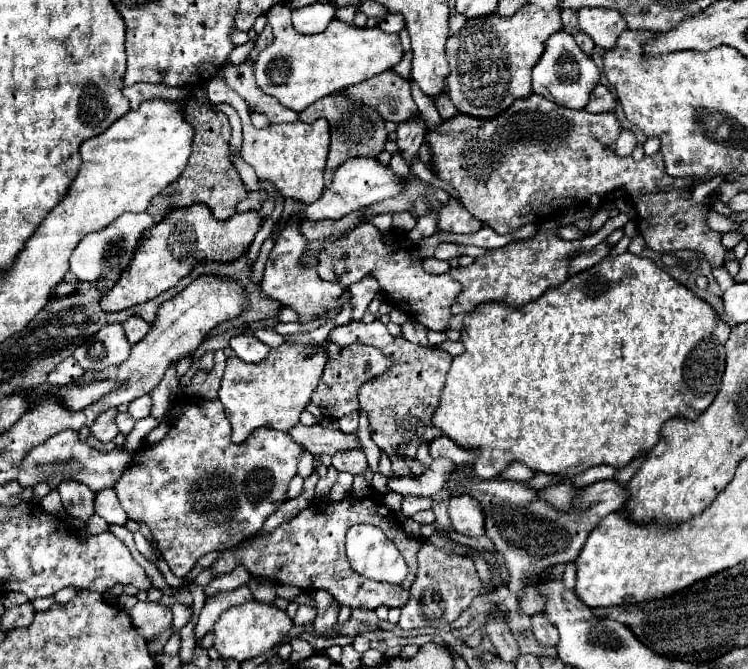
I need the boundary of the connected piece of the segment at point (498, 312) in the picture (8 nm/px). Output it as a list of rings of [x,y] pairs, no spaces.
[[[623,253],[615,259],[603,259],[595,267],[567,279],[563,285],[555,289],[549,289],[545,295],[535,299],[535,303],[531,301],[521,309],[511,309],[501,303],[483,303],[475,311],[465,315],[465,327],[461,333],[463,333],[461,343],[465,345],[465,353],[453,357],[445,389],[441,395],[441,403],[433,417],[433,425],[441,429],[441,433],[447,435],[451,441],[455,441],[459,447],[479,451],[477,461],[473,463],[475,477],[495,479],[513,461],[525,463],[533,471],[543,471],[547,475],[563,475],[563,477],[579,475],[593,465],[611,465],[615,469],[623,469],[641,453],[647,453],[659,441],[659,431],[665,421],[673,417],[695,419],[703,413],[703,409],[707,409],[713,403],[721,387],[721,377],[725,369],[725,341],[729,339],[731,327],[717,317],[717,313],[709,303],[705,303],[687,287],[671,279],[663,269],[655,265],[655,261],[633,253]]]

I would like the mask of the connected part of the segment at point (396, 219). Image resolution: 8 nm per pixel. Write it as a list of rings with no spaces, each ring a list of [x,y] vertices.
[[[409,212],[395,213],[392,218],[392,228],[395,230],[402,230],[406,228],[406,232],[412,230],[417,220]]]

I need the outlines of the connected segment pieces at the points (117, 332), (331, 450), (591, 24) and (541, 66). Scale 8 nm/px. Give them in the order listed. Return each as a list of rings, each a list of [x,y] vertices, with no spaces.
[[[105,325],[85,345],[75,349],[73,357],[87,371],[103,371],[111,365],[121,365],[131,353],[131,345],[123,325]]]
[[[295,425],[295,429],[289,431],[295,441],[299,441],[303,447],[307,447],[309,453],[323,455],[335,455],[339,451],[353,451],[353,449],[363,449],[359,435],[357,433],[341,433],[341,431],[331,431],[325,429],[321,425],[313,425],[313,427],[305,427],[305,425]]]
[[[587,7],[587,9],[577,11],[577,15],[579,15],[581,31],[585,31],[595,41],[595,45],[599,45],[603,49],[611,49],[615,45],[617,37],[627,29],[627,23],[619,11]]]
[[[557,31],[547,41],[545,53],[541,55],[539,63],[533,67],[533,93],[567,109],[583,109],[589,103],[591,91],[595,89],[599,79],[601,73],[595,61],[579,49],[579,45],[569,33]]]

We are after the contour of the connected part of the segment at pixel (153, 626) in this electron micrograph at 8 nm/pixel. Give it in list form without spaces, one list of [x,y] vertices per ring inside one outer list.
[[[145,601],[145,603],[137,603],[131,611],[129,611],[131,619],[133,619],[133,625],[137,629],[139,635],[143,635],[145,641],[149,641],[153,635],[169,629],[173,625],[173,615],[171,615],[171,609],[169,607],[163,607],[159,603],[151,603],[151,601]]]

